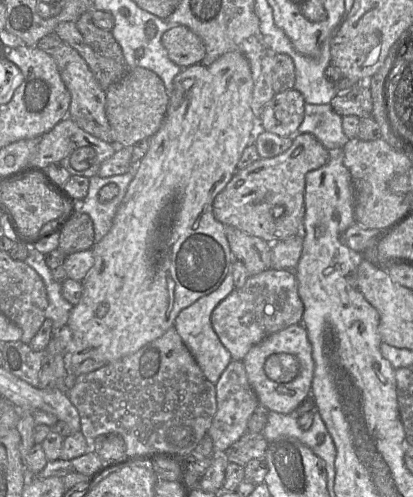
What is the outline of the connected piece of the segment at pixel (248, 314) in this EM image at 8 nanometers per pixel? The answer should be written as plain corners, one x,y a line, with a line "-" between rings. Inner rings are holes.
267,269
250,276
243,287
234,289
211,314
211,324
232,360
242,361
249,350
268,336
302,323
304,304
298,294
293,270

